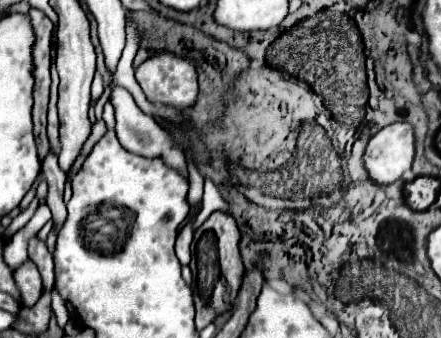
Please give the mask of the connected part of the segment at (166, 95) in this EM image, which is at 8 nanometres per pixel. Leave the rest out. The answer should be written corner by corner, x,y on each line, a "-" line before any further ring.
162,52
158,56
148,58
146,62
142,62
136,68
136,80
152,104
162,104
162,106
174,108
190,108
196,104
198,72
196,72
196,66
182,56

